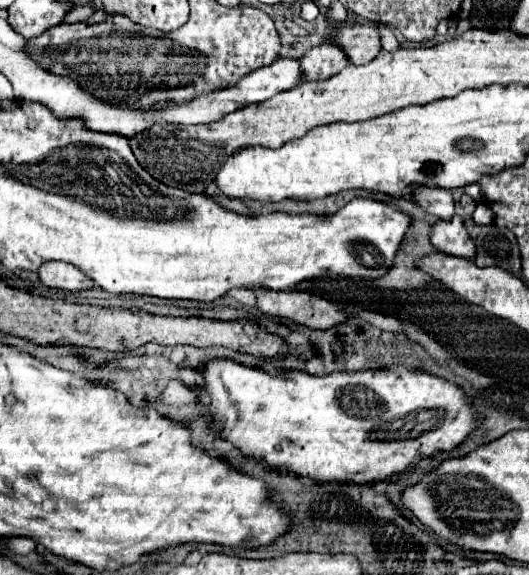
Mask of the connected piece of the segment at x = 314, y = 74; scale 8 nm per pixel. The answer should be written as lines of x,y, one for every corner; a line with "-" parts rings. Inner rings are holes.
330,41
312,47
300,59
300,73
304,81
324,81
330,79
334,73
342,71
348,65
346,55
342,49

